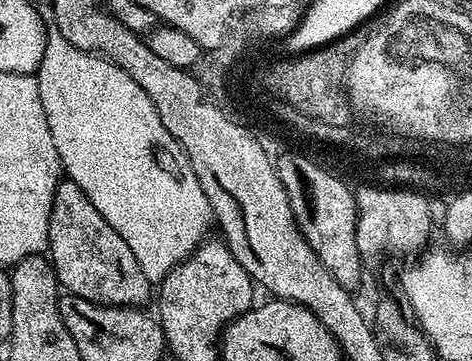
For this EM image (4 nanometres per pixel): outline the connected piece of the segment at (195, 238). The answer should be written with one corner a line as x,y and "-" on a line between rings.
59,30
48,31
45,56
37,77
41,108
45,108
62,173
87,191
97,212
101,212
111,227
127,240
145,276
152,280
163,279
168,270
182,262
199,245
206,235
203,233
207,230
207,218
209,222
207,197
199,189
199,181
191,173
191,165
183,149
175,137
159,125
159,117
149,96
136,86
133,79
111,62
103,61
99,55
73,48

